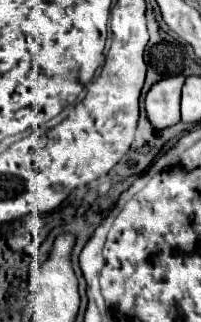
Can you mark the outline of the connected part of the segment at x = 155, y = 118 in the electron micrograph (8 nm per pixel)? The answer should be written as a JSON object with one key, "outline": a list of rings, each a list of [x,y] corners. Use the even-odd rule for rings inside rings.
{"outline":[[[173,75],[155,83],[145,95],[147,119],[155,129],[165,129],[179,123],[179,97],[185,77]]]}

